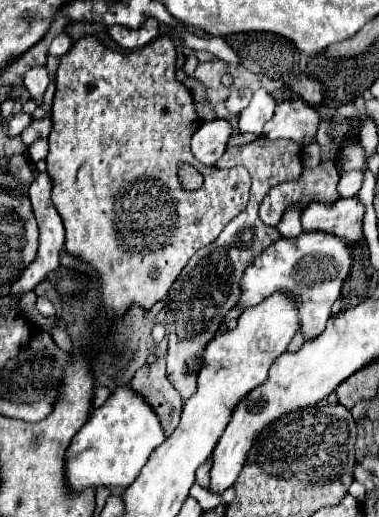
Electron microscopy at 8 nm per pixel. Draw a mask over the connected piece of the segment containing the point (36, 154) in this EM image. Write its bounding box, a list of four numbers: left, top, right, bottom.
[29,139,47,161]

